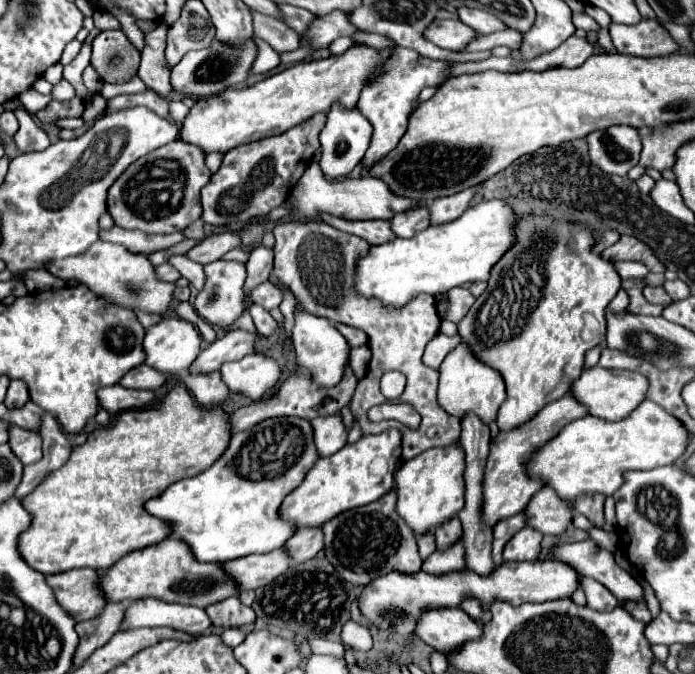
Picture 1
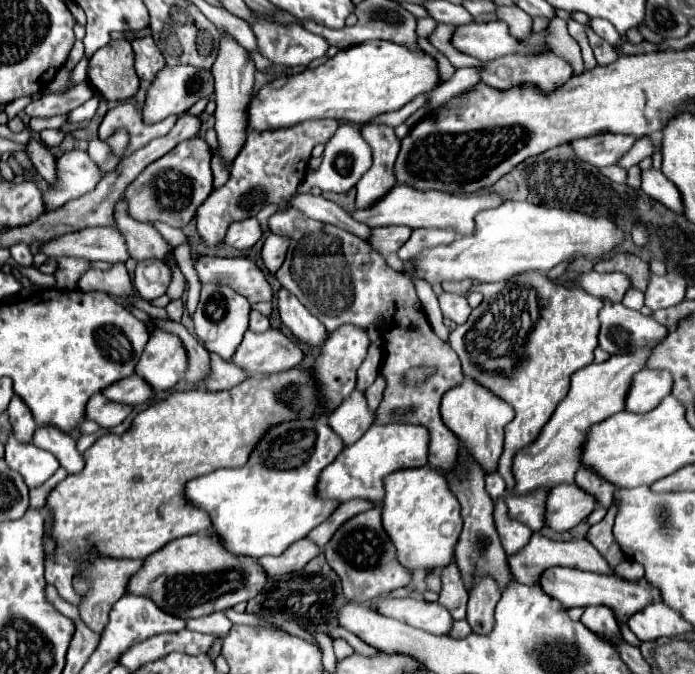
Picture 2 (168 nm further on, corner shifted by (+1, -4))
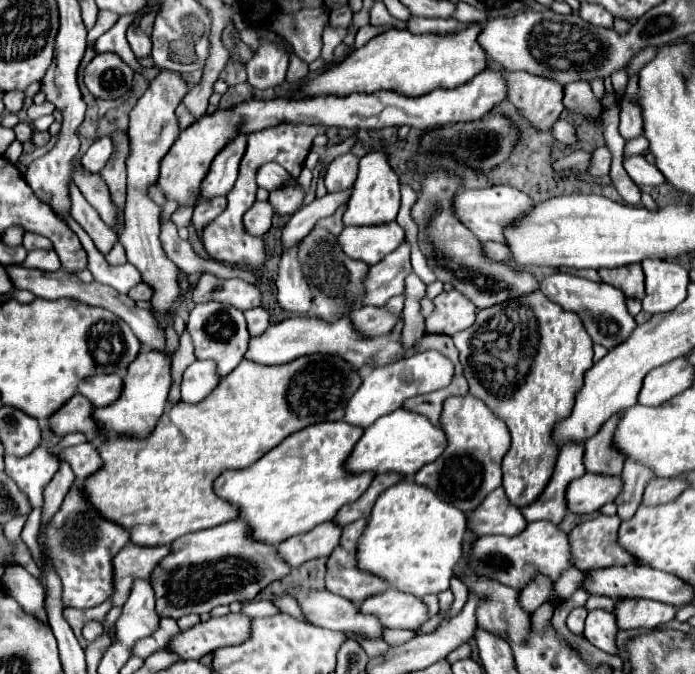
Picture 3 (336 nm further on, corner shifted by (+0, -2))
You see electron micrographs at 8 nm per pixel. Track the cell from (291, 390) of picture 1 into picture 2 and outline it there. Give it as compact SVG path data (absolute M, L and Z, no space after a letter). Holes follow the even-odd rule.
M344 324L338 330L330 332L326 342L322 344L322 352L314 364L314 378L320 382L320 392L324 394L324 402L328 402L330 412L340 406L340 402L356 388L356 370L366 358L366 350L370 346L368 332L360 326Z

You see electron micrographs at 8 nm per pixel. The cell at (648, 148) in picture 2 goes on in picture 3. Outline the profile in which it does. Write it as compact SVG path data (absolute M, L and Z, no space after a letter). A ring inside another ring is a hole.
M607 146L603 148L597 148L593 152L593 162L591 162L591 168L589 168L589 174L591 176L605 176L609 174L609 168L611 168L611 150Z

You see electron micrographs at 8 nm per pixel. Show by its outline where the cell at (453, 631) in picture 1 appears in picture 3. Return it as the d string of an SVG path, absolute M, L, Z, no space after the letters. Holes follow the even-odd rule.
M393 588L383 594L367 598L359 608L365 614L379 616L385 628L417 630L429 620L427 604L421 598L409 596L405 592L397 592Z

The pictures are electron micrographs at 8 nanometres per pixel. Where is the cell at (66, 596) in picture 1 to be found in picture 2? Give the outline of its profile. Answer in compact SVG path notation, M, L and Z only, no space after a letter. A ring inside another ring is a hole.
M100 556L86 572L92 578L92 588L82 598L80 618L96 632L102 632L108 622L108 612L116 600L128 592L130 578L142 568L142 560Z

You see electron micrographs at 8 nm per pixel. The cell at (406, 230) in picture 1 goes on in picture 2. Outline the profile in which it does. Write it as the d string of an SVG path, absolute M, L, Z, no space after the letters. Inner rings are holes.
M380 226L380 228L372 228L372 238L366 242L376 252L386 256L392 252L398 252L410 234L412 234L412 230L406 226Z

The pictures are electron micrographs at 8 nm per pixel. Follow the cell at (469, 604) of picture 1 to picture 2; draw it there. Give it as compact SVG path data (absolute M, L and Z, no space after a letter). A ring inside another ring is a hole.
M454 562L448 568L444 568L444 572L442 572L442 592L440 592L438 602L452 614L454 620L466 618L468 592L464 588L464 582L462 582Z

